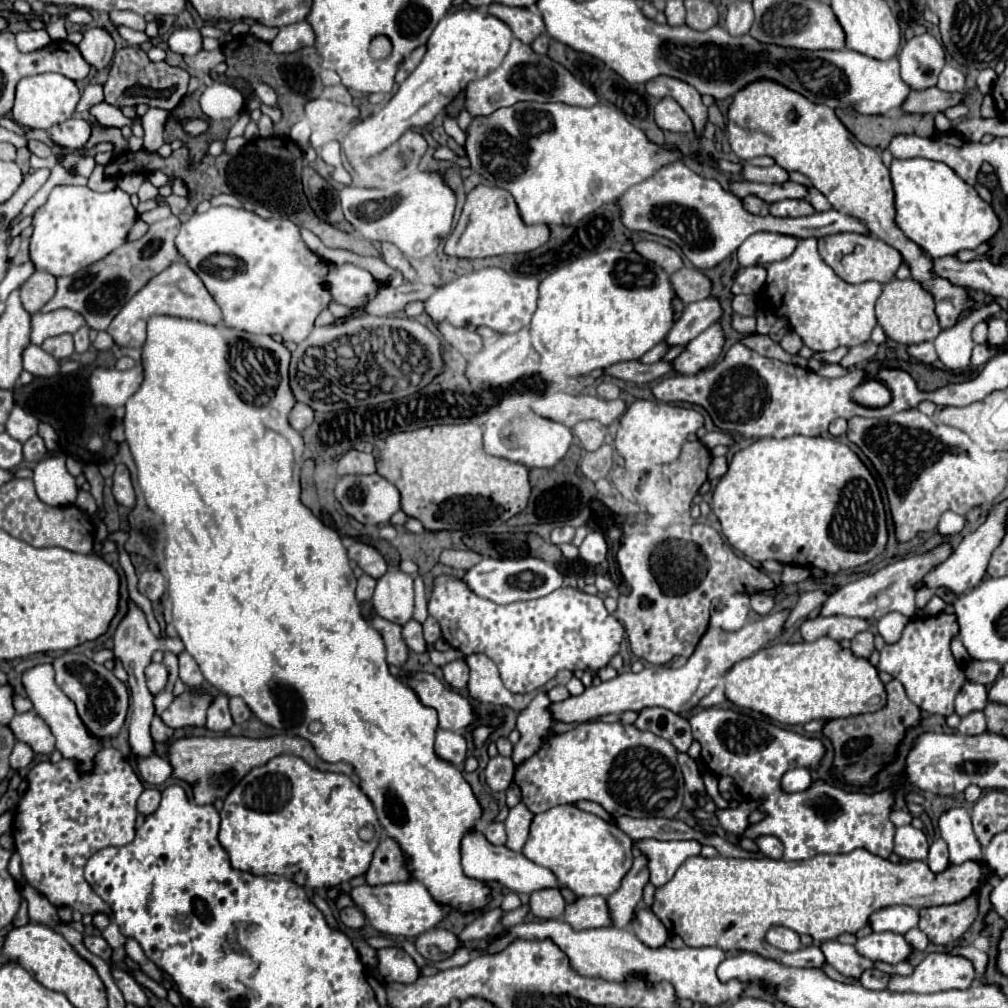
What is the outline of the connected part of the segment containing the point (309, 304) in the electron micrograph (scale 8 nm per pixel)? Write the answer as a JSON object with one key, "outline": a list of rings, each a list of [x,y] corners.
{"outline":[[[217,206],[217,208],[209,208],[209,210],[203,212],[203,214],[193,214],[193,216],[181,226],[175,244],[177,244],[177,250],[179,250],[179,254],[183,256],[183,260],[185,260],[185,262],[189,264],[189,268],[203,280],[205,288],[209,290],[209,294],[211,294],[211,296],[215,298],[215,302],[219,304],[219,308],[221,308],[221,312],[223,312],[223,320],[225,320],[227,326],[243,328],[243,330],[255,332],[255,334],[279,334],[279,336],[283,338],[283,342],[297,342],[297,344],[303,342],[303,340],[311,334],[311,330],[315,328],[315,318],[317,318],[323,310],[327,310],[331,302],[337,302],[337,304],[343,304],[343,306],[349,306],[349,308],[355,308],[355,306],[359,308],[359,306],[365,306],[367,302],[371,302],[371,300],[377,296],[379,288],[383,286],[371,272],[367,272],[367,270],[355,266],[355,264],[333,264],[333,262],[325,262],[323,258],[319,258],[319,256],[303,242],[301,232],[299,232],[299,226],[297,226],[295,222],[283,220],[283,218],[261,218],[261,216],[257,216],[257,214],[253,214],[253,212],[247,212],[247,210],[243,210],[243,208]]]}

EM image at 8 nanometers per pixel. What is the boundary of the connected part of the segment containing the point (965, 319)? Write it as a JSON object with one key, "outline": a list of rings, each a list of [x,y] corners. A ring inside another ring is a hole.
{"outline":[[[997,302],[983,304],[977,310],[971,310],[969,314],[963,314],[957,322],[957,326],[949,330],[941,330],[941,334],[935,338],[935,350],[939,360],[949,368],[949,370],[963,370],[969,366],[971,350],[975,346],[971,338],[971,330],[975,324],[979,324],[983,318],[989,318],[991,314],[1001,312],[1001,306]]]}

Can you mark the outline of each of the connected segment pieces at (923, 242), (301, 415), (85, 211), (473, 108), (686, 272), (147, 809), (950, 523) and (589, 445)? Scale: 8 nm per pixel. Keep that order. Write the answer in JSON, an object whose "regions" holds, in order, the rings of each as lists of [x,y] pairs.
{"regions":[[[[927,158],[893,160],[891,180],[895,190],[895,222],[931,258],[957,256],[961,250],[975,250],[999,230],[999,218],[991,204],[981,200],[977,190],[965,184],[949,166]]],[[[297,402],[295,404],[295,408],[291,410],[291,426],[297,430],[297,432],[301,432],[301,430],[305,430],[307,426],[311,426],[311,422],[313,422],[313,410],[307,406],[307,404],[301,404],[301,402]]],[[[55,186],[47,202],[33,214],[29,258],[35,270],[45,270],[55,278],[71,276],[119,248],[135,220],[137,212],[129,194],[119,188],[99,194],[87,186]]],[[[513,38],[511,48],[509,48],[505,60],[501,62],[501,66],[497,70],[489,72],[487,76],[469,82],[469,86],[465,90],[465,108],[473,118],[477,118],[477,116],[489,116],[495,110],[513,106],[517,102],[541,102],[541,104],[561,102],[561,104],[569,104],[569,106],[591,108],[597,104],[597,96],[593,90],[589,90],[579,80],[575,80],[573,74],[565,66],[561,66],[559,62],[555,62],[549,56],[541,56],[541,54],[533,52],[531,46]]],[[[679,268],[671,274],[671,282],[683,304],[703,300],[711,290],[711,282],[695,268]]],[[[147,788],[147,790],[143,790],[143,794],[137,800],[137,810],[145,816],[153,814],[157,810],[159,802],[161,802],[161,792],[157,788]]],[[[945,512],[941,516],[941,520],[939,520],[939,532],[943,536],[953,536],[953,534],[961,532],[963,524],[965,524],[965,518],[963,516],[959,516],[955,512]]],[[[595,420],[577,422],[573,426],[573,434],[579,438],[579,442],[583,444],[583,448],[587,452],[597,450],[603,444],[603,440],[605,440],[605,428],[603,428],[601,422],[595,422]]]]}

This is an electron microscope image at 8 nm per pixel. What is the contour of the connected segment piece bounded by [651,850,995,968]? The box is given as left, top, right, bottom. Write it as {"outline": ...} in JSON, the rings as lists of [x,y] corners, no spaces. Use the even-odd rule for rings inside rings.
{"outline":[[[853,850],[849,854],[817,854],[815,858],[801,862],[785,862],[785,860],[741,860],[741,858],[703,858],[693,856],[683,862],[671,882],[655,892],[655,904],[651,910],[665,924],[671,934],[679,934],[687,946],[717,946],[725,952],[745,950],[755,952],[767,960],[775,960],[779,964],[789,964],[795,968],[823,968],[825,957],[817,946],[810,946],[794,953],[781,952],[777,948],[769,948],[765,942],[765,934],[771,926],[785,926],[795,930],[797,934],[809,934],[813,940],[835,940],[843,932],[855,934],[861,928],[869,926],[869,918],[873,912],[905,904],[911,908],[925,906],[945,906],[957,904],[969,898],[973,892],[979,892],[981,886],[991,880],[995,872],[987,866],[987,862],[967,860],[963,864],[949,864],[945,872],[935,874],[927,862],[911,860],[911,862],[889,862],[881,856],[875,856],[867,850]]]}

